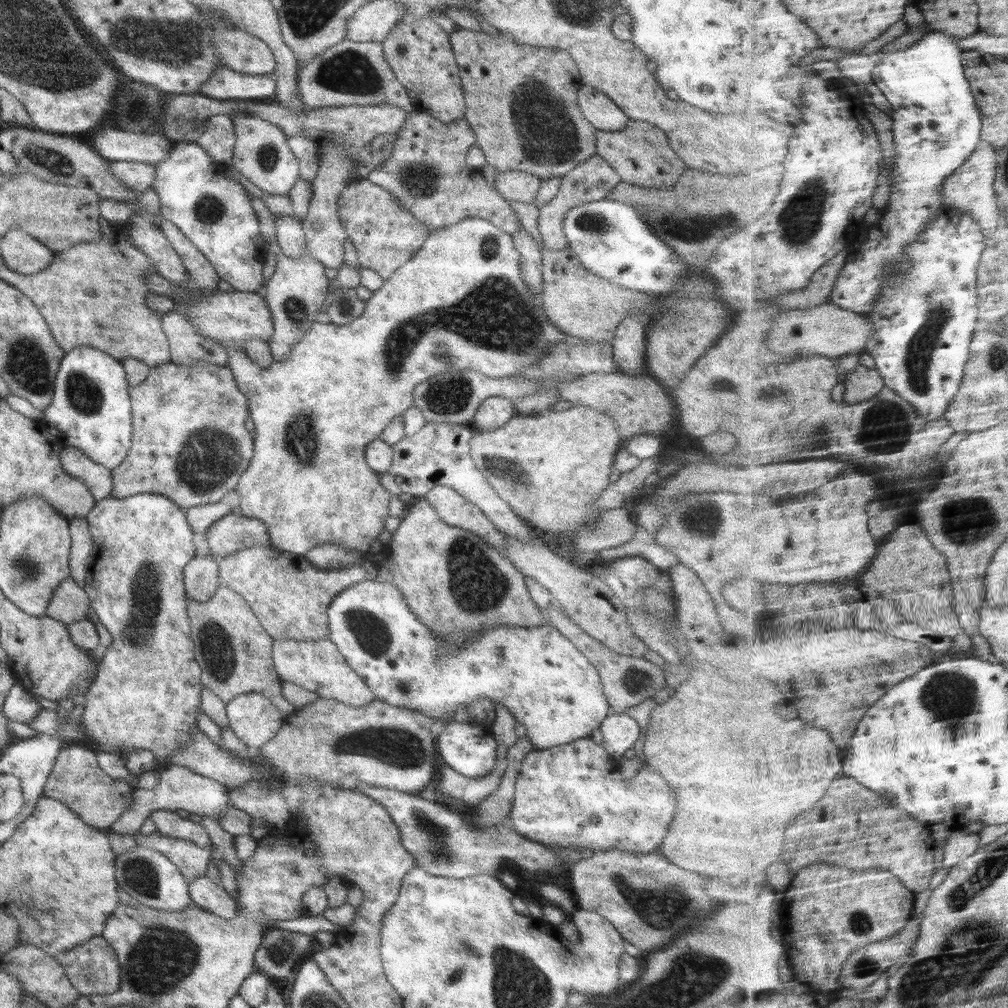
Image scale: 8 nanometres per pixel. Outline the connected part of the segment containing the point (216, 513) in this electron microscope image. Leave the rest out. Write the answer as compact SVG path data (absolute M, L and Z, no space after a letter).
M222 501L185 509L188 524L194 534L193 541L195 544L204 546L209 528L230 512L230 506L222 503Z

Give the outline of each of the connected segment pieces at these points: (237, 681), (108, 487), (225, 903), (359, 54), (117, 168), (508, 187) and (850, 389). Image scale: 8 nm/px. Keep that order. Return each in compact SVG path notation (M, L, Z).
M222 585L204 603L186 598L194 654L201 668L201 686L228 704L235 696L260 693L276 705L283 717L292 715L294 705L284 698L282 680L274 668L272 638L262 628L248 604L231 588Z
M66 446L59 454L65 472L83 480L95 501L106 498L113 489L113 478L109 468L90 460L79 448Z
M196 876L187 885L193 905L221 918L236 918L239 914L235 900L207 876Z
M348 38L316 55L297 69L297 87L302 103L309 108L348 107L351 105L392 105L412 113L417 110L403 84L386 62L379 42L353 41Z
M110 161L110 173L130 189L145 192L156 179L156 168L150 164L132 161Z
M500 171L495 176L494 189L508 201L533 203L540 185L541 179L528 172Z
M858 365L849 377L844 403L860 404L872 400L887 387L887 382L881 376L878 368L871 369Z

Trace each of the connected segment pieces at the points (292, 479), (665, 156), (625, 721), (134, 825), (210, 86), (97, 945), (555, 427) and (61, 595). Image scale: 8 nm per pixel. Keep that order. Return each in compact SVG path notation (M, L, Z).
M470 217L451 224L451 226L432 231L426 242L420 247L416 254L400 265L384 284L375 290L365 302L364 312L352 323L346 326L324 323L321 318L315 320L300 338L291 346L289 358L284 360L273 360L273 363L262 368L254 362L242 348L231 348L224 346L228 358L231 373L236 379L240 392L248 399L250 417L255 424L253 434L253 457L248 468L243 472L238 481L235 491L240 496L240 514L251 519L261 520L266 525L271 544L278 550L305 555L308 551L322 546L323 544L337 544L345 548L359 550L366 555L378 535L383 530L385 519L389 516L390 492L381 483L380 474L374 472L365 459L365 450L397 416L403 415L413 406L413 392L416 386L432 376L448 372L460 372L472 370L482 373L489 378L506 378L513 375L521 375L522 368L535 364L541 356L545 355L547 348L557 342L567 340L565 335L551 320L546 318L545 312L533 292L524 284L521 278L520 253L513 245L513 239L506 232L502 232L480 217Z
M629 119L626 128L616 132L597 130L596 155L620 176L622 181L644 188L664 189L674 186L686 168L676 156L664 132L649 123Z
M626 713L609 714L599 729L603 734L603 743L601 745L606 749L610 758L616 762L624 757L626 750L634 747L642 732L636 720Z
M172 762L160 766L158 772L160 780L154 788L144 790L136 787L132 790L131 807L124 814L121 814L120 818L112 823L112 826L109 826L109 830L118 834L134 835L149 814L160 809L177 813L188 811L201 817L212 817L218 821L223 814L223 810L229 807L229 788L214 779L192 772L189 768L178 766L178 764Z
M220 66L197 93L220 101L252 101L276 95L276 87L272 74L254 76Z
M102 935L60 952L55 959L64 967L68 980L81 995L94 994L100 998L119 989L121 968L117 954Z
M574 405L561 412L550 410L542 415L515 414L504 426L488 431L474 429L469 453L474 466L486 477L496 494L531 527L554 533L577 532L587 526L588 520L598 518L598 510L588 512L586 506L608 488L614 457L624 443L619 428L608 415L584 405Z
M68 578L56 588L46 615L67 625L85 620L90 609L90 597L86 595L84 588L78 587L76 582Z

